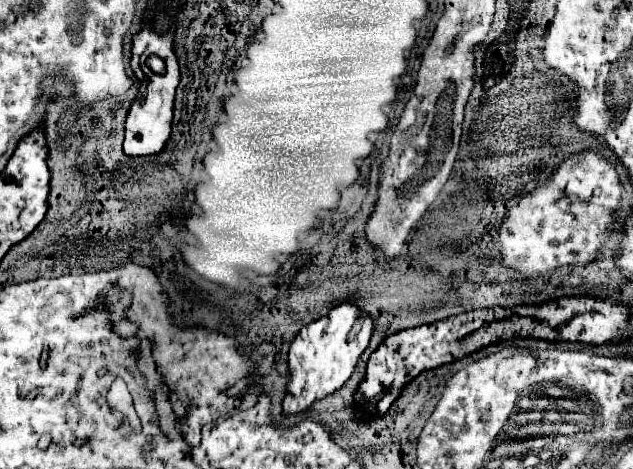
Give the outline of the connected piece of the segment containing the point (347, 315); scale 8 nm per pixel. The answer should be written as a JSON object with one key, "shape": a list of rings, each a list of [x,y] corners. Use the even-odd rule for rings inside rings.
{"shape":[[[346,303],[334,307],[328,315],[312,321],[310,325],[304,325],[298,331],[298,335],[288,351],[288,383],[286,383],[286,395],[282,401],[282,413],[284,415],[300,413],[300,411],[308,409],[314,401],[320,401],[320,399],[332,395],[334,391],[338,391],[352,375],[360,353],[366,349],[366,345],[370,341],[370,335],[372,335],[372,319],[366,313],[362,313],[358,307],[346,305]]]}

